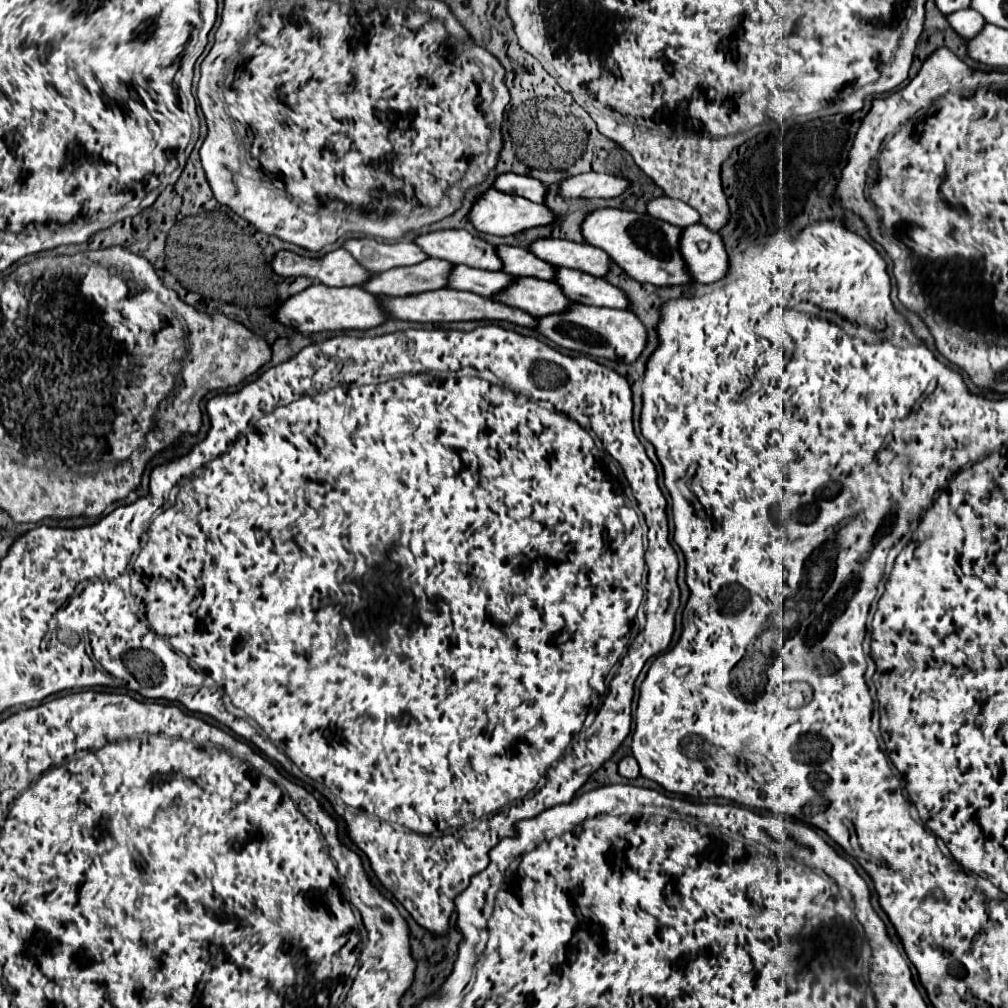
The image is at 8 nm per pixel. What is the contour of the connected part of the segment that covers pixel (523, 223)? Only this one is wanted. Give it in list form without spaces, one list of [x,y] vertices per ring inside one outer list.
[[[487,189],[485,193],[481,193],[471,211],[469,211],[469,221],[473,223],[473,227],[481,233],[489,233],[489,235],[515,235],[519,231],[525,231],[529,227],[537,227],[537,225],[549,225],[553,223],[553,213],[545,207],[545,205],[537,205],[531,203],[523,197],[517,195],[509,195],[509,193],[501,193],[497,189]]]

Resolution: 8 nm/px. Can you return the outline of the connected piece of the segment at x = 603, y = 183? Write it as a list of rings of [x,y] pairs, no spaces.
[[[581,173],[581,175],[573,175],[573,177],[565,177],[559,183],[559,195],[565,199],[571,197],[617,197],[621,195],[621,191],[625,191],[629,183],[625,183],[625,179],[621,177],[613,177],[609,173]]]

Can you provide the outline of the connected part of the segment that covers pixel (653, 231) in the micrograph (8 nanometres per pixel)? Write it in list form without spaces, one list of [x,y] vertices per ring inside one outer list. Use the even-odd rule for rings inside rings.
[[[603,207],[591,211],[583,219],[581,235],[589,245],[603,249],[629,277],[641,283],[651,283],[661,287],[661,285],[681,285],[691,281],[683,257],[679,253],[681,229],[673,227],[671,223],[653,219],[647,213]]]

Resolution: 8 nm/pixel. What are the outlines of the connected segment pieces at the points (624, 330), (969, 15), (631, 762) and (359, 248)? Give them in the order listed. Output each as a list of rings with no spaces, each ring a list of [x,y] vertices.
[[[571,303],[569,309],[561,313],[551,313],[537,317],[535,331],[543,337],[551,339],[555,345],[579,351],[591,357],[605,359],[623,359],[627,363],[635,361],[645,347],[647,333],[643,323],[627,309],[611,309],[611,307],[591,307],[583,303]]]
[[[973,9],[955,11],[955,13],[947,15],[947,21],[949,21],[949,25],[953,27],[953,31],[955,31],[959,37],[963,37],[963,39],[977,35],[977,31],[985,25],[985,19],[983,19],[977,11],[973,11]]]
[[[627,755],[619,761],[619,775],[621,777],[627,777],[627,779],[635,779],[639,777],[639,765],[635,761],[633,755]]]
[[[371,237],[361,239],[347,239],[343,243],[343,249],[347,249],[363,267],[369,271],[387,271],[391,267],[403,267],[419,263],[421,259],[427,259],[427,255],[415,245],[407,241],[377,241]]]

